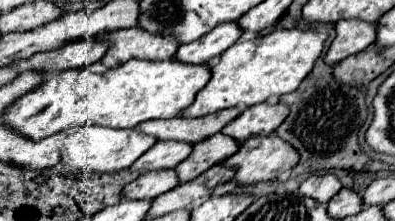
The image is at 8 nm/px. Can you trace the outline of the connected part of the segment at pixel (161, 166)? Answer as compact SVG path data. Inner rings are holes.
M155 142L141 158L137 158L137 162L133 162L133 166L129 170L143 174L143 172L155 172L155 170L169 170L175 168L181 160L185 160L191 152L193 144L187 142Z

